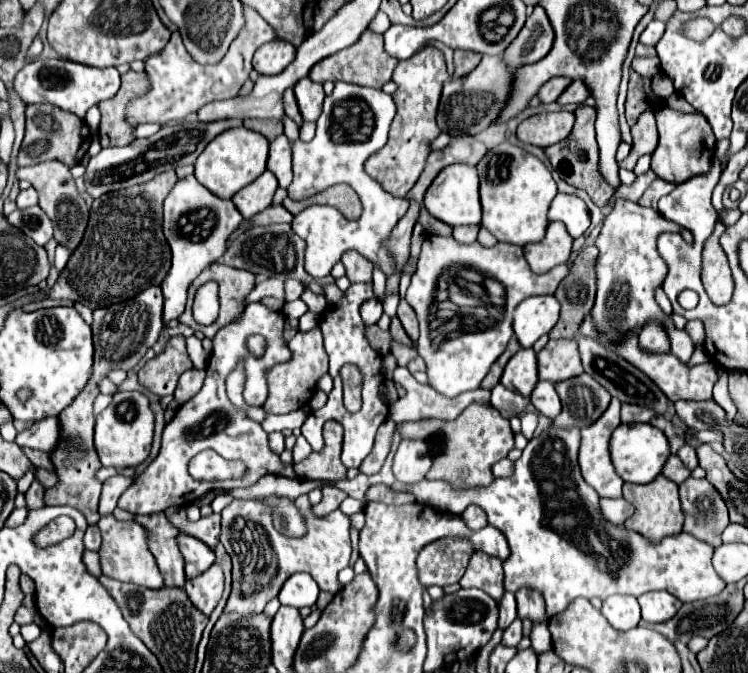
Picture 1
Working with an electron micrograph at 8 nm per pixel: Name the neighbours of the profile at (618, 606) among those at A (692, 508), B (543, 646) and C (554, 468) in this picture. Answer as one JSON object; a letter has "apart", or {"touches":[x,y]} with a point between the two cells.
{"A":"apart","B":"apart","C":{"touches":[620,594]}}

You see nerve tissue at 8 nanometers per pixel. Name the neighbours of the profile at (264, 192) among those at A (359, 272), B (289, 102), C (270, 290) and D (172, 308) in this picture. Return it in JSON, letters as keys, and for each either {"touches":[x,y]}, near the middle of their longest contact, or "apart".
{"A":"apart","B":"apart","C":"apart","D":{"touches":[237,209]}}

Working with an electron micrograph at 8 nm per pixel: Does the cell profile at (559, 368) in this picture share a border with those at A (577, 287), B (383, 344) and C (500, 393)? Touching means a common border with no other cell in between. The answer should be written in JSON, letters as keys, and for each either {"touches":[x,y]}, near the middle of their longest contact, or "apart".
{"A":{"touches":[562,337]},"B":"apart","C":"apart"}

